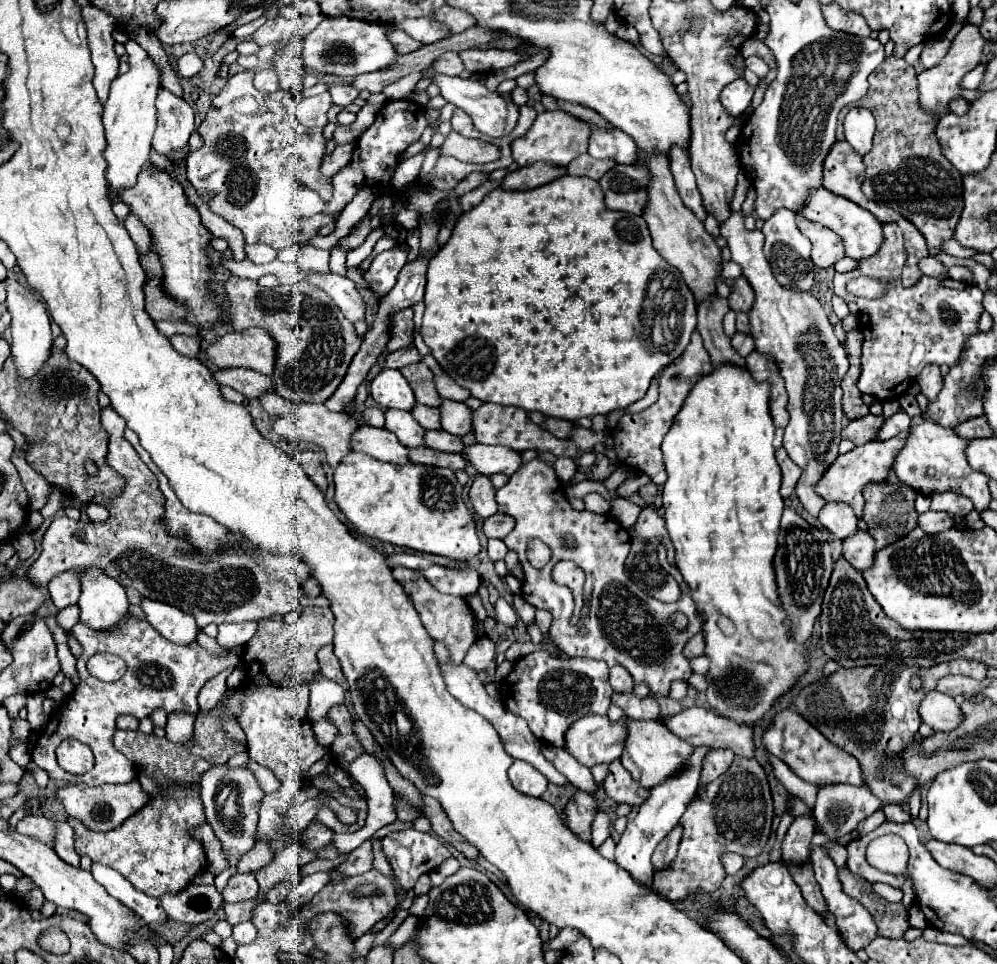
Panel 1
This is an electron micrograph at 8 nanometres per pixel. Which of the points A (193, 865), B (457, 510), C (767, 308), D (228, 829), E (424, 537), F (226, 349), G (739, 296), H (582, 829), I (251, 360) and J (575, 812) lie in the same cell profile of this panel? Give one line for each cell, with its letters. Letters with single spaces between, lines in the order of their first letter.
A
B E
C
D
F I
G
H J

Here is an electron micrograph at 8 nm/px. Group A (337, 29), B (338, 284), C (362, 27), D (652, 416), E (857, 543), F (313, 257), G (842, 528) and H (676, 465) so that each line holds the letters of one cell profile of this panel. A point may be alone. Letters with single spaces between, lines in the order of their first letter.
A C
B
D
E
F
G
H

